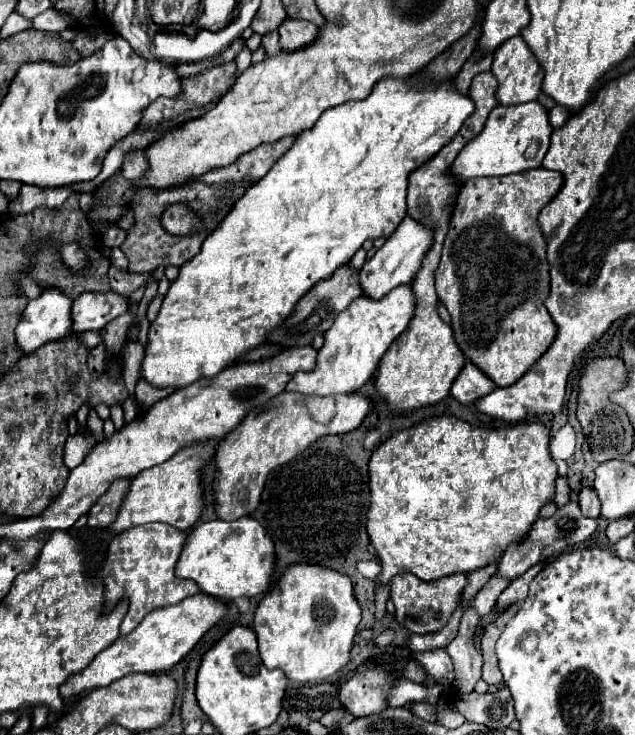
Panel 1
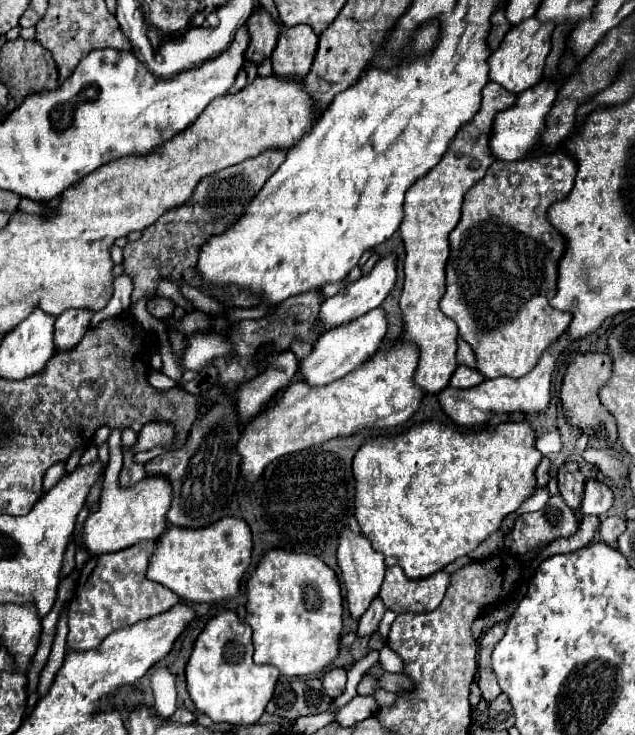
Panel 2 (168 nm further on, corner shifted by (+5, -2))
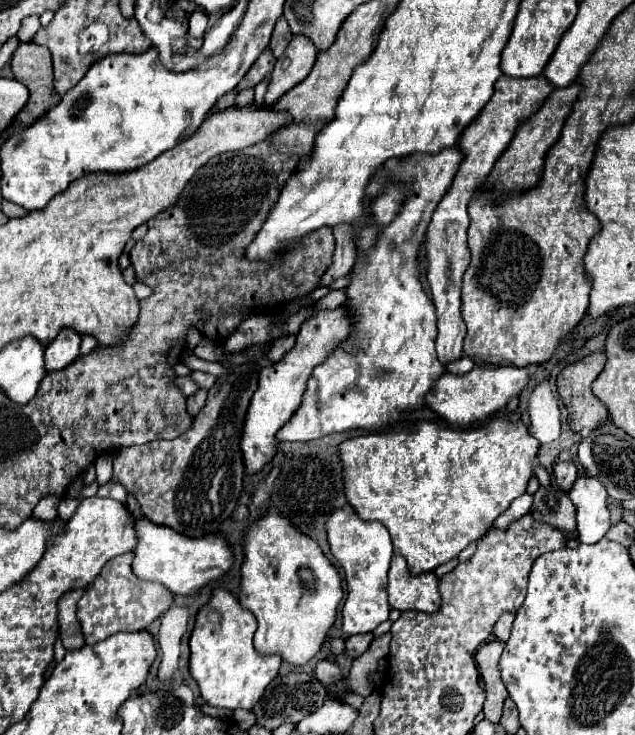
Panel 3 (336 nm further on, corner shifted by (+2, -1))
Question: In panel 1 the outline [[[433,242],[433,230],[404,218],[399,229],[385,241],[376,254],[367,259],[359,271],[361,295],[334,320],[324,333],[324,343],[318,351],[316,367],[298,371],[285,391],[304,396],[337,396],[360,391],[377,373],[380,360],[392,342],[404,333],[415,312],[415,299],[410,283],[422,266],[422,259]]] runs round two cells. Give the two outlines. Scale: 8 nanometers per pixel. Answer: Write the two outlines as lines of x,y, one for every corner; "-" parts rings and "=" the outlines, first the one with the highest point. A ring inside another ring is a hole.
410,216
404,218
399,229
392,233
392,236
385,241
376,254
367,259
359,271
359,285
361,295
367,298
379,299
386,296
394,288
401,285
410,285
414,276
418,274
422,266
422,259
433,242
433,230
423,227
419,222
413,221
=
410,285
398,286
379,299
358,296
324,333
324,346
317,350
316,367
296,372
285,391
304,396
337,396
360,391
377,373
380,360
392,342
404,333
414,312
415,299

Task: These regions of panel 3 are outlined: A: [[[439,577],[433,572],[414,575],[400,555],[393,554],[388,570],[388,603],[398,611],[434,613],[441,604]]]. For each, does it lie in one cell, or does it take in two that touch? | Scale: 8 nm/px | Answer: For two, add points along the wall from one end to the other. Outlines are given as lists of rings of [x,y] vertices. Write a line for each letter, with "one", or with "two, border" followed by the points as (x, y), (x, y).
A: one

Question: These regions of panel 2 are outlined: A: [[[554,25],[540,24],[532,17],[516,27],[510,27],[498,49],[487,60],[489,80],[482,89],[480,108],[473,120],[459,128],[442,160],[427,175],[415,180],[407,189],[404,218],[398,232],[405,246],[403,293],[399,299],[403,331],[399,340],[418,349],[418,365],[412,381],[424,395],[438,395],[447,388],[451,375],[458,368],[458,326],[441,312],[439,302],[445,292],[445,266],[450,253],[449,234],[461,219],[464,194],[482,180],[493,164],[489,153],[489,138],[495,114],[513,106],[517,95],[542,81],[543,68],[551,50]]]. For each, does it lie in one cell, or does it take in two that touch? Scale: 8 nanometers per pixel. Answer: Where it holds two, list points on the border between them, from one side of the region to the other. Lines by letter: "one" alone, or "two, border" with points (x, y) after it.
A: two, border (490, 81), (498, 83), (516, 95)

